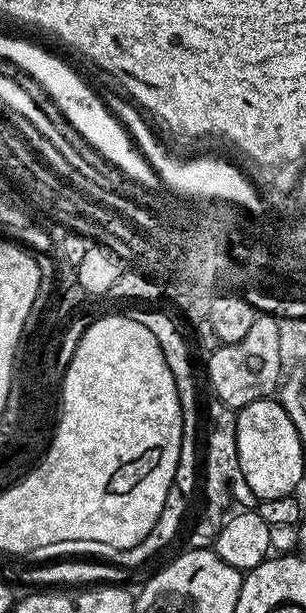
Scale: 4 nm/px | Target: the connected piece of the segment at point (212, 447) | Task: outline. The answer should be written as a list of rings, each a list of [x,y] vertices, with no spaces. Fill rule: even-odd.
[[[217,400],[211,401],[210,419],[204,422],[204,470],[206,466],[206,511],[202,514],[202,522],[210,529],[217,531],[227,515],[236,514],[240,510],[252,510],[260,499],[248,488],[248,480],[244,480],[244,468],[240,468],[240,456],[236,448],[236,424],[238,416],[230,407]]]

